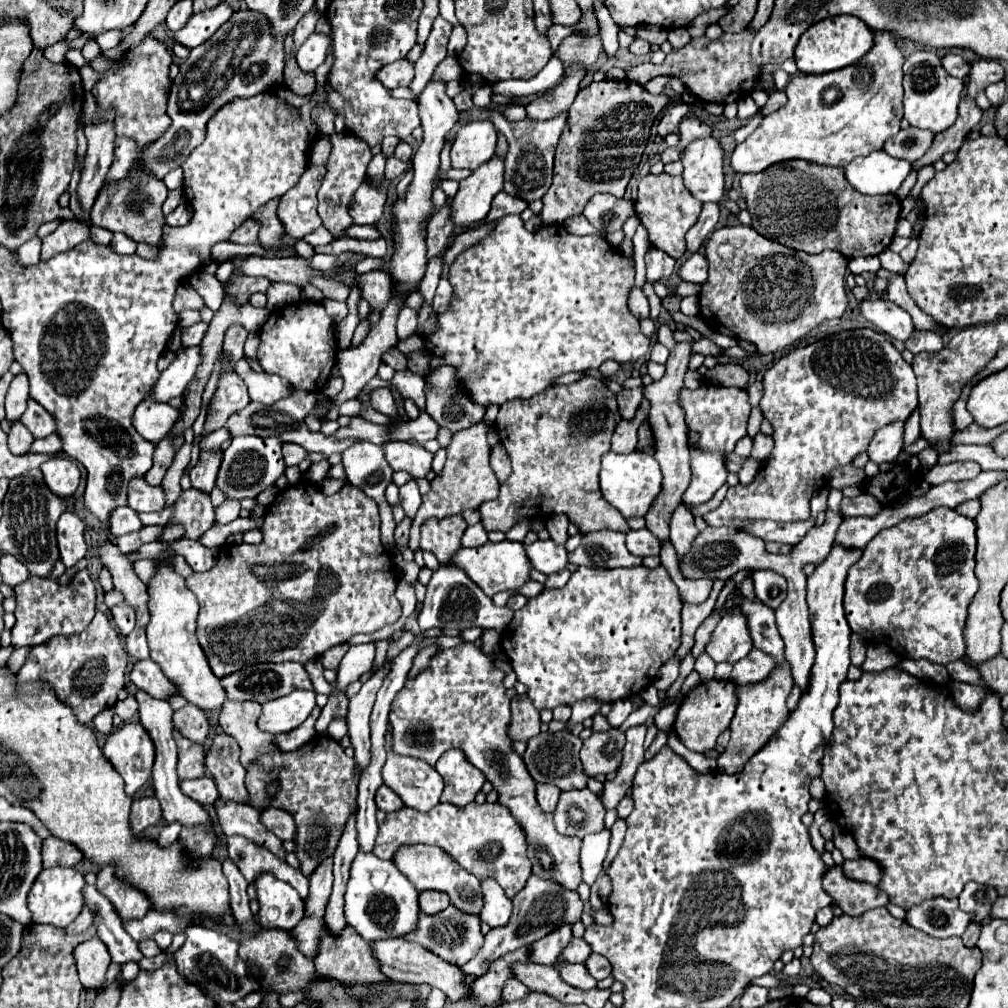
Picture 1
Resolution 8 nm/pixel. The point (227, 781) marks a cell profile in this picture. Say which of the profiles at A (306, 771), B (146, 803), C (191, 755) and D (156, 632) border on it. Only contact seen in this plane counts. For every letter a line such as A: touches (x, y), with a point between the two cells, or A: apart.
A: touches (246, 787)
B: apart
C: touches (204, 763)
D: apart

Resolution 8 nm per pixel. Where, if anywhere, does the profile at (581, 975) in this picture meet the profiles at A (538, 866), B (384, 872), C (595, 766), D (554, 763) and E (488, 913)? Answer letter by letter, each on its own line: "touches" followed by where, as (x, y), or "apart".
A: apart
B: apart
C: apart
D: apart
E: apart

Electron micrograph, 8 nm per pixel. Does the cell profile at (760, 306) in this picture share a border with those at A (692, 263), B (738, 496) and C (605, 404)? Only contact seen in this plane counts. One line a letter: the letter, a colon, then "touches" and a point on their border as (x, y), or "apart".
A: touches (708, 268)
B: touches (789, 348)
C: apart

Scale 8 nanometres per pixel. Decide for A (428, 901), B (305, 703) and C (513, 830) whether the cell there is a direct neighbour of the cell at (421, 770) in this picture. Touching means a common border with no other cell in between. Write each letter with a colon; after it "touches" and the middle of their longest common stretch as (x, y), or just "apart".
A: apart
B: apart
C: touches (422, 811)

